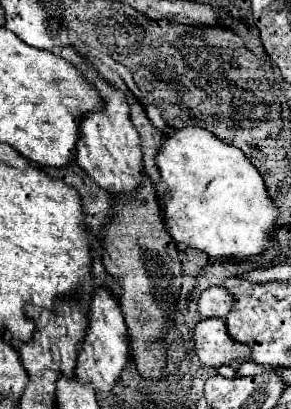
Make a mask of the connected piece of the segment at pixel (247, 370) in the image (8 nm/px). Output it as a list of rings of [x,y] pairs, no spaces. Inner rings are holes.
[[[243,362],[243,364],[239,364],[239,368],[237,368],[237,376],[255,376],[255,374],[261,374],[263,370],[275,370],[275,368],[263,368],[263,366],[259,366],[259,364],[253,364],[253,362]]]

